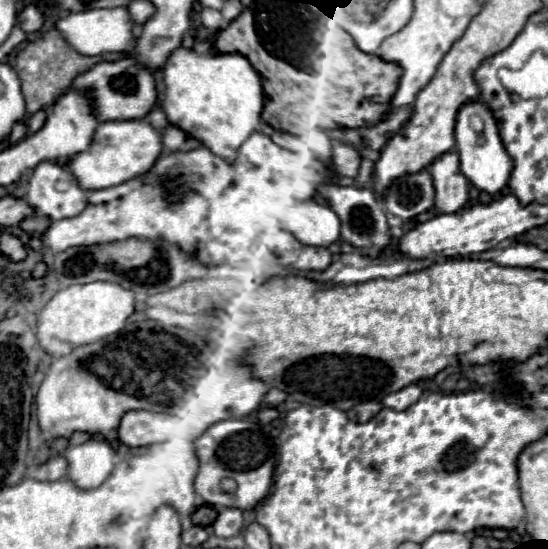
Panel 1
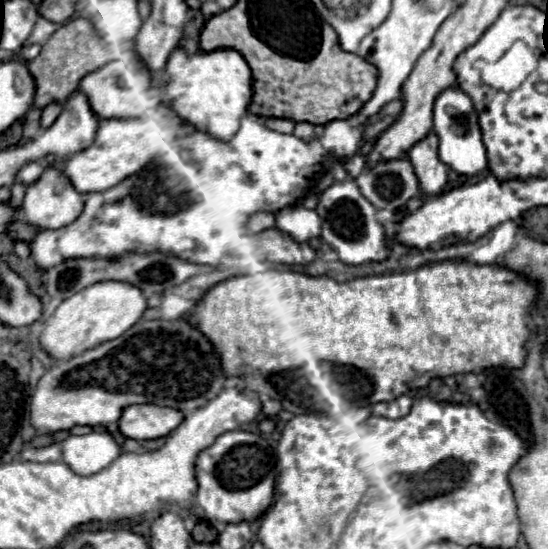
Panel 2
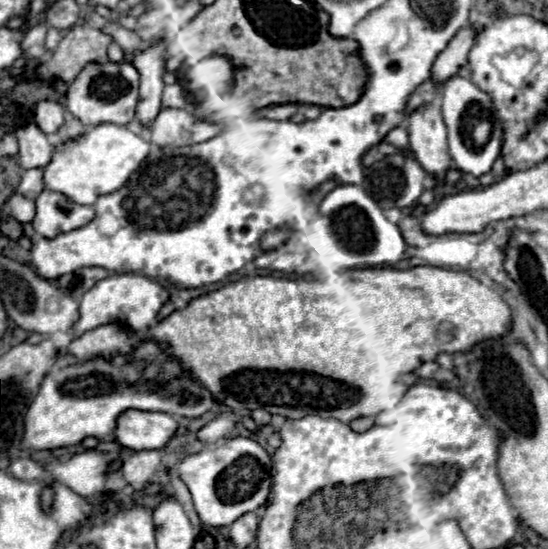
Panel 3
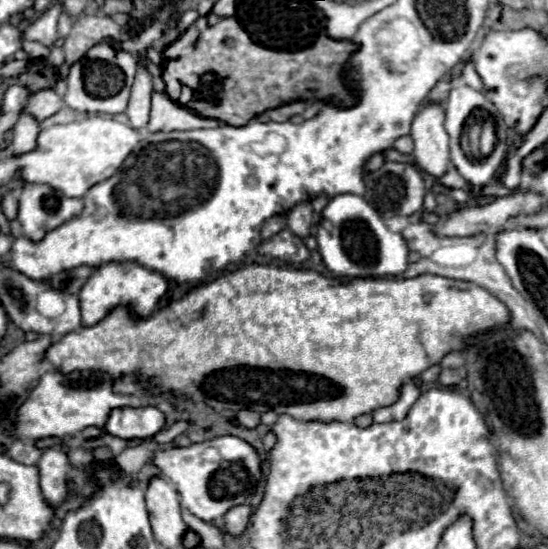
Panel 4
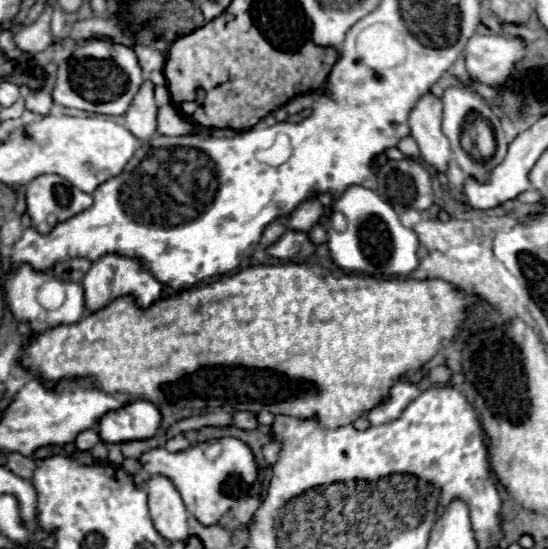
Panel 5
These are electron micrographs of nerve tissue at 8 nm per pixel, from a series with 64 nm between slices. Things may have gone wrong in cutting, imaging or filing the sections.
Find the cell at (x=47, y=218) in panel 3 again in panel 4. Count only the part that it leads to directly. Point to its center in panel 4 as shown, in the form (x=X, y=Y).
(x=41, y=207)

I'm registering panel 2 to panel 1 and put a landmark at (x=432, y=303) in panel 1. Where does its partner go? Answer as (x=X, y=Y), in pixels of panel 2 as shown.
(x=422, y=308)

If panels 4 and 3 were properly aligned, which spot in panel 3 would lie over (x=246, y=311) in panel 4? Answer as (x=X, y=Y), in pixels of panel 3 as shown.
(x=251, y=317)

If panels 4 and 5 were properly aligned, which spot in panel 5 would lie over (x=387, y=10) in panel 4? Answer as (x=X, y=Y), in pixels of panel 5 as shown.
(x=371, y=18)

